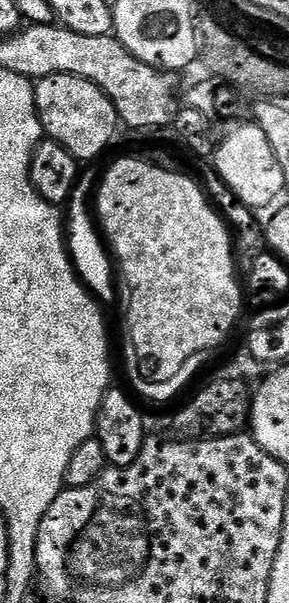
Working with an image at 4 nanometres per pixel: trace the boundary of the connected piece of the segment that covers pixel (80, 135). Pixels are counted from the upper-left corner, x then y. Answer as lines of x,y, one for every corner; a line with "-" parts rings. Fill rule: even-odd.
55,74
43,76
35,83
36,115
40,117
43,133
61,145
77,160
96,158
112,142
116,126
121,125
111,100
90,80
78,76

